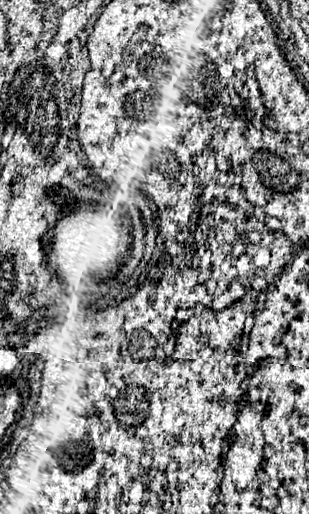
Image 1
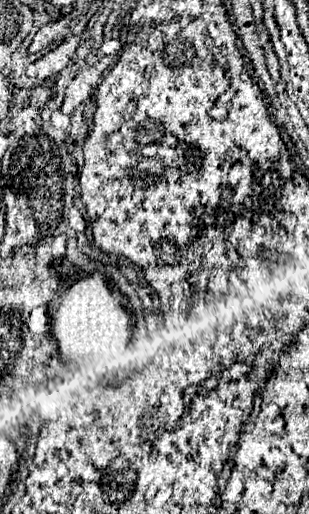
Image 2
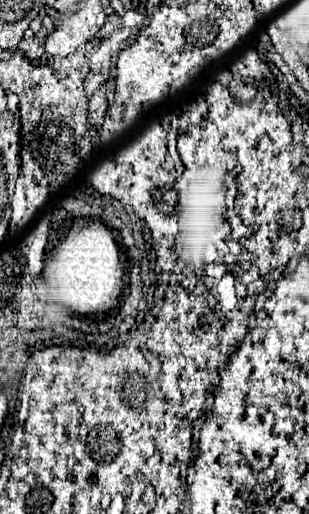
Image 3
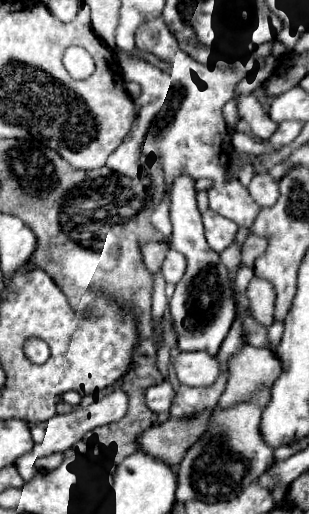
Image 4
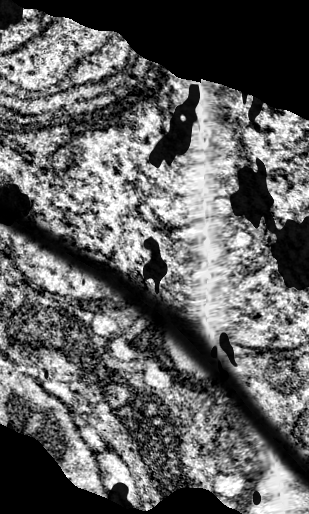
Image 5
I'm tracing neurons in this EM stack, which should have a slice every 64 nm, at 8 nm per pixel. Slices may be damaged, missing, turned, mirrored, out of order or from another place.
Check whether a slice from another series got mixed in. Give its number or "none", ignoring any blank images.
4

